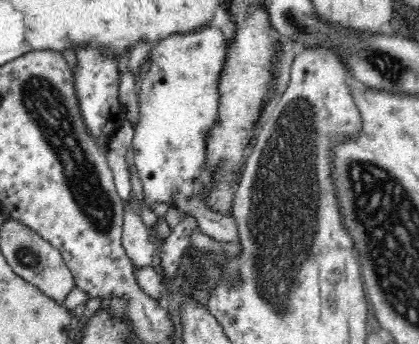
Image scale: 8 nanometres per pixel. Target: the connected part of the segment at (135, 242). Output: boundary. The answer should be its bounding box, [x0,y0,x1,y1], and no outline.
[121,205,157,265]

